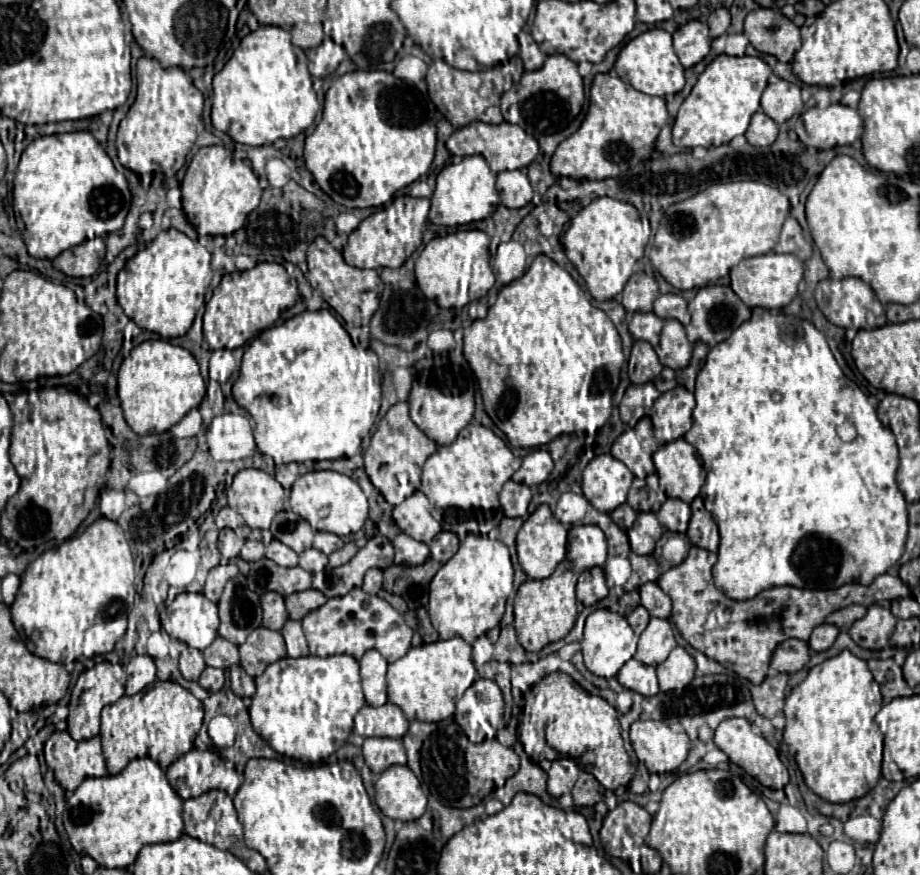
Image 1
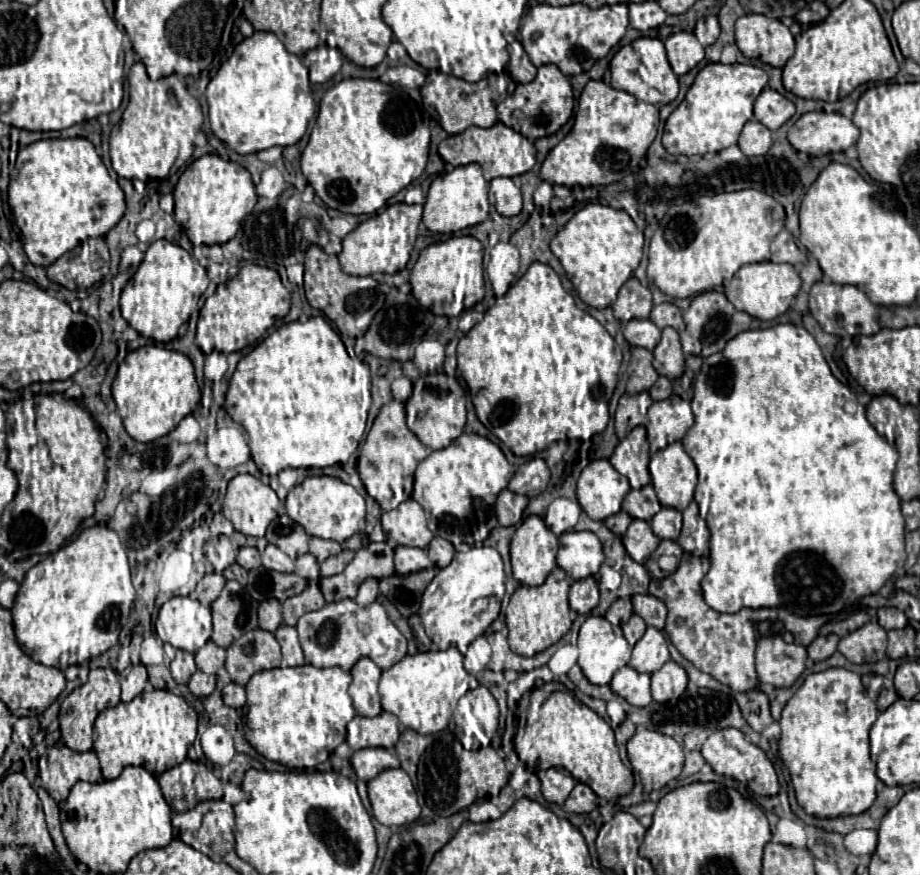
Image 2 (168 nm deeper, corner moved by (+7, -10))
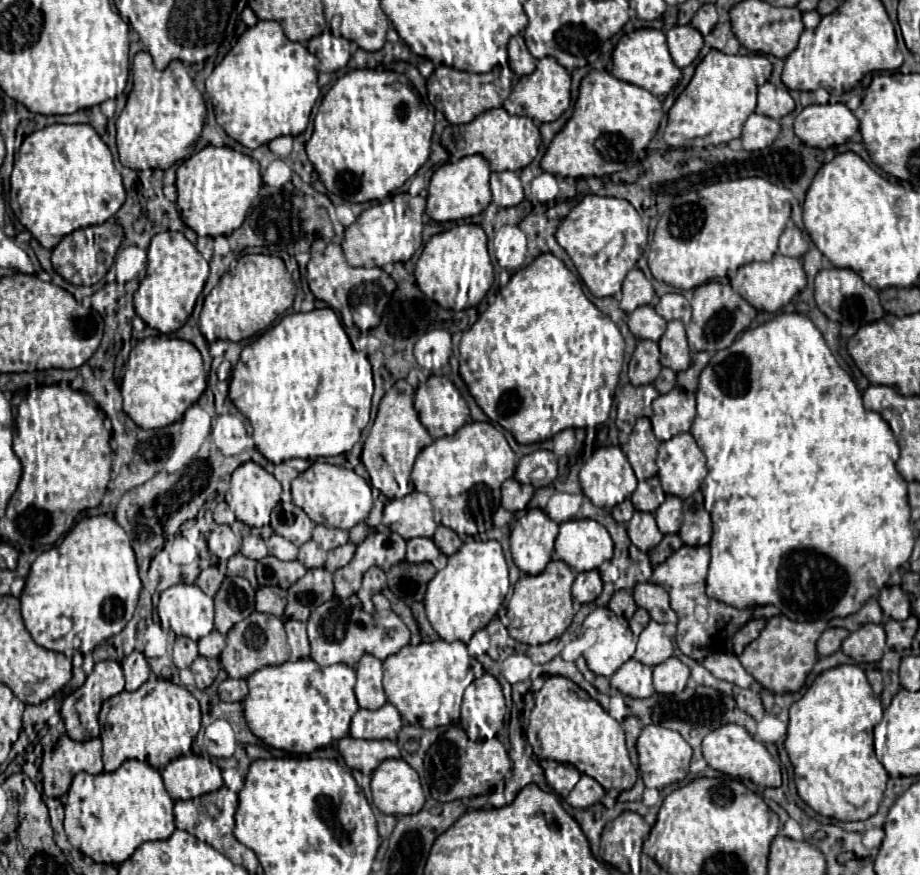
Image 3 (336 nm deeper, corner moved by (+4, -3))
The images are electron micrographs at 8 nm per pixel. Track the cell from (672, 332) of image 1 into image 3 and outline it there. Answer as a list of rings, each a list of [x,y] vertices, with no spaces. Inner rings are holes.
[[[680,320],[668,322],[668,328],[658,344],[660,344],[660,364],[662,366],[674,372],[682,372],[690,366],[690,350],[686,342],[684,324]]]

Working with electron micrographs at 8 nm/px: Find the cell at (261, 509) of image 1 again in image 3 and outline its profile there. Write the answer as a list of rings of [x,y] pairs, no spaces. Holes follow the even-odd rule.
[[[246,462],[232,472],[228,506],[248,526],[266,526],[272,508],[280,502],[282,486],[256,462]]]

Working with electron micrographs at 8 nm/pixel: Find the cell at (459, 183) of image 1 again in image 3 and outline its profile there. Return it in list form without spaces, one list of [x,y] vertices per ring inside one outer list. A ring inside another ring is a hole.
[[[466,156],[458,162],[446,162],[442,164],[428,186],[428,206],[426,214],[436,222],[448,222],[448,220],[462,220],[476,216],[488,208],[492,202],[490,184],[488,184],[490,168],[482,156]]]

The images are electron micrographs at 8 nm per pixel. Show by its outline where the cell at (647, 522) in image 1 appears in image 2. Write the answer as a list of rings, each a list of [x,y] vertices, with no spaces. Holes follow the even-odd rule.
[[[633,519],[631,527],[623,535],[623,545],[631,559],[637,563],[643,563],[659,545],[659,537],[651,531],[651,525],[641,519]]]

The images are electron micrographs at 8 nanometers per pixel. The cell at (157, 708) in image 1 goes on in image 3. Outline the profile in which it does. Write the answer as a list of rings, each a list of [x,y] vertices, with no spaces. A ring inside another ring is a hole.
[[[150,678],[136,692],[120,692],[102,704],[100,740],[104,746],[104,772],[114,772],[130,758],[144,760],[152,768],[162,770],[170,760],[190,752],[200,728],[200,704],[184,686],[162,678]]]

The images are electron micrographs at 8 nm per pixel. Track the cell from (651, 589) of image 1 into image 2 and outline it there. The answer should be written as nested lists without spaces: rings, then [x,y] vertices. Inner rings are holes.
[[[649,593],[643,595],[633,595],[633,611],[635,615],[643,617],[643,621],[647,625],[653,625],[657,629],[665,627],[665,619],[667,619],[667,607],[661,599],[655,599]]]

